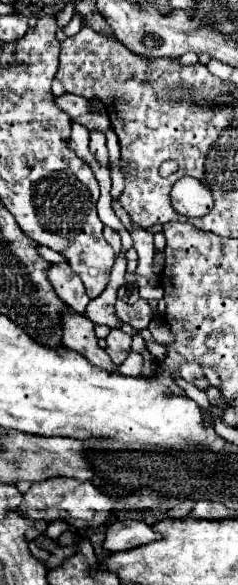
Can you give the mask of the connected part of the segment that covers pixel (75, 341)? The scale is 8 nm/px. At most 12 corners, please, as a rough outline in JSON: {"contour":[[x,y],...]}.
{"contour":[[73,311],[63,315],[63,345],[95,367],[119,369],[99,347],[93,323]]}

